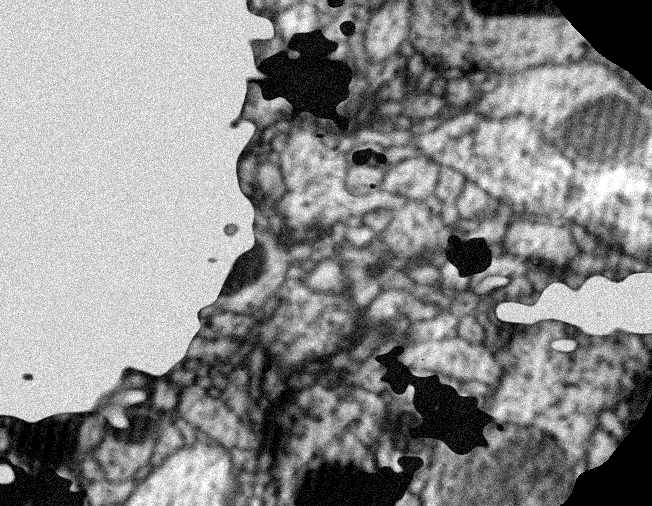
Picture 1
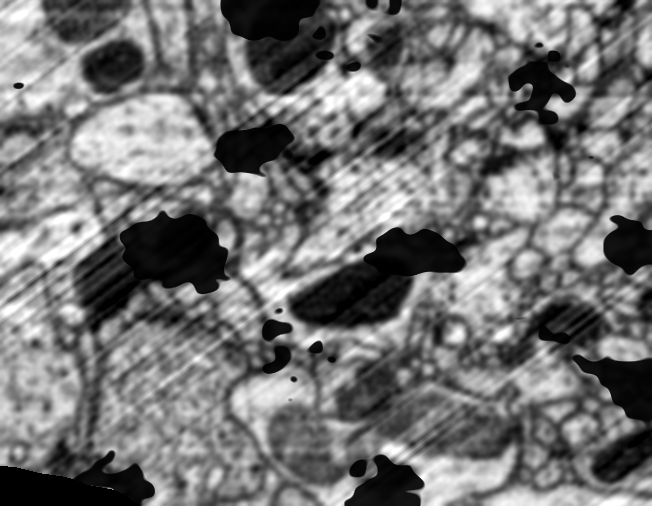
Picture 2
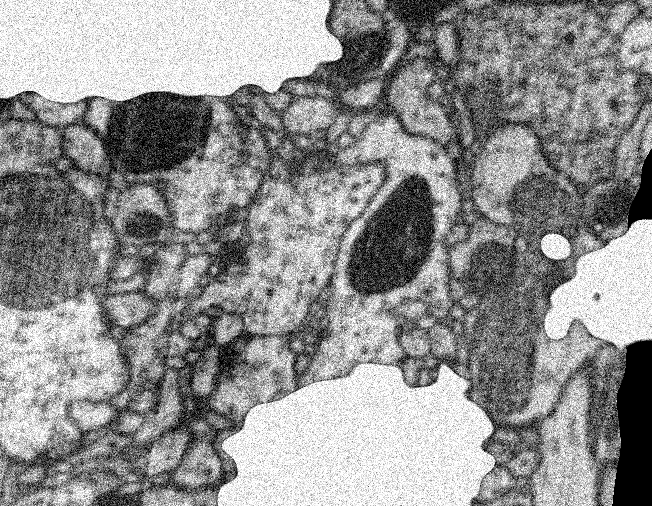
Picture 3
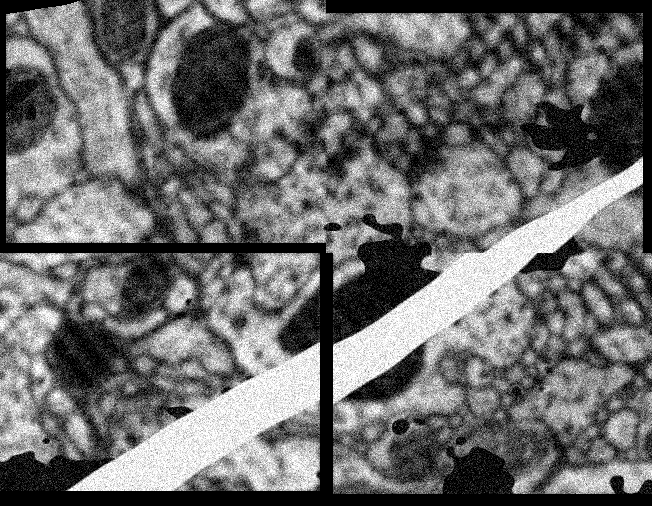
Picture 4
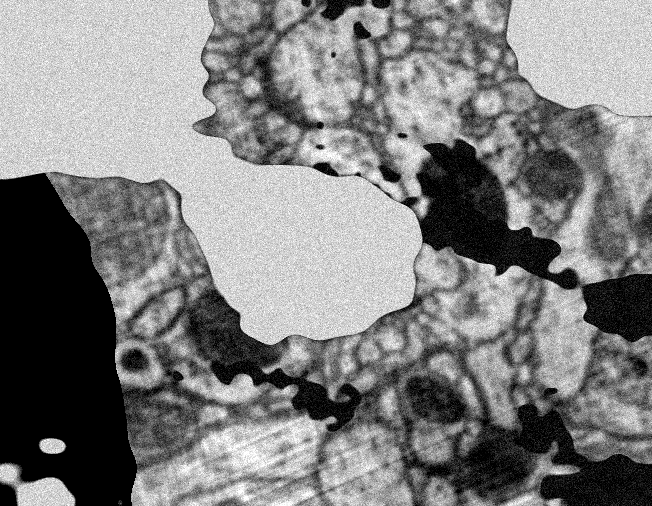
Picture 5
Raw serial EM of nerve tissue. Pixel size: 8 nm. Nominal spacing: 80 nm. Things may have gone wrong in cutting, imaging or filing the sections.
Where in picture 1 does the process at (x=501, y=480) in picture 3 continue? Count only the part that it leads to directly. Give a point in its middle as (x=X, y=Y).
(x=300, y=23)

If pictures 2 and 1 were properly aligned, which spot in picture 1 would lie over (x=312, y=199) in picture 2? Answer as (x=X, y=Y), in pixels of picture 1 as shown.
(x=251, y=368)

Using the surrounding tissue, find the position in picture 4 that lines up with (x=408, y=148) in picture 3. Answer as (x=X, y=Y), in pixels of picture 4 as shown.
(x=245, y=335)

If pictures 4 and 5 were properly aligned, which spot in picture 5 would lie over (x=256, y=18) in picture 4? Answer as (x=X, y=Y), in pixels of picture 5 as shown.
(x=180, y=279)

